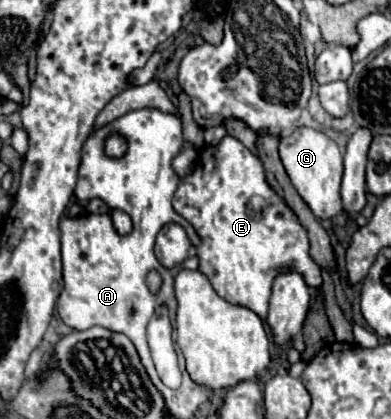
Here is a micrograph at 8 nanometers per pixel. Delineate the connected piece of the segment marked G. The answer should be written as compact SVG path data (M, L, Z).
M298 127L292 131L292 135L280 139L278 151L280 151L282 165L290 177L290 183L296 187L296 191L312 209L312 213L320 219L334 217L342 209L342 199L340 199L342 153L338 145L318 129Z

